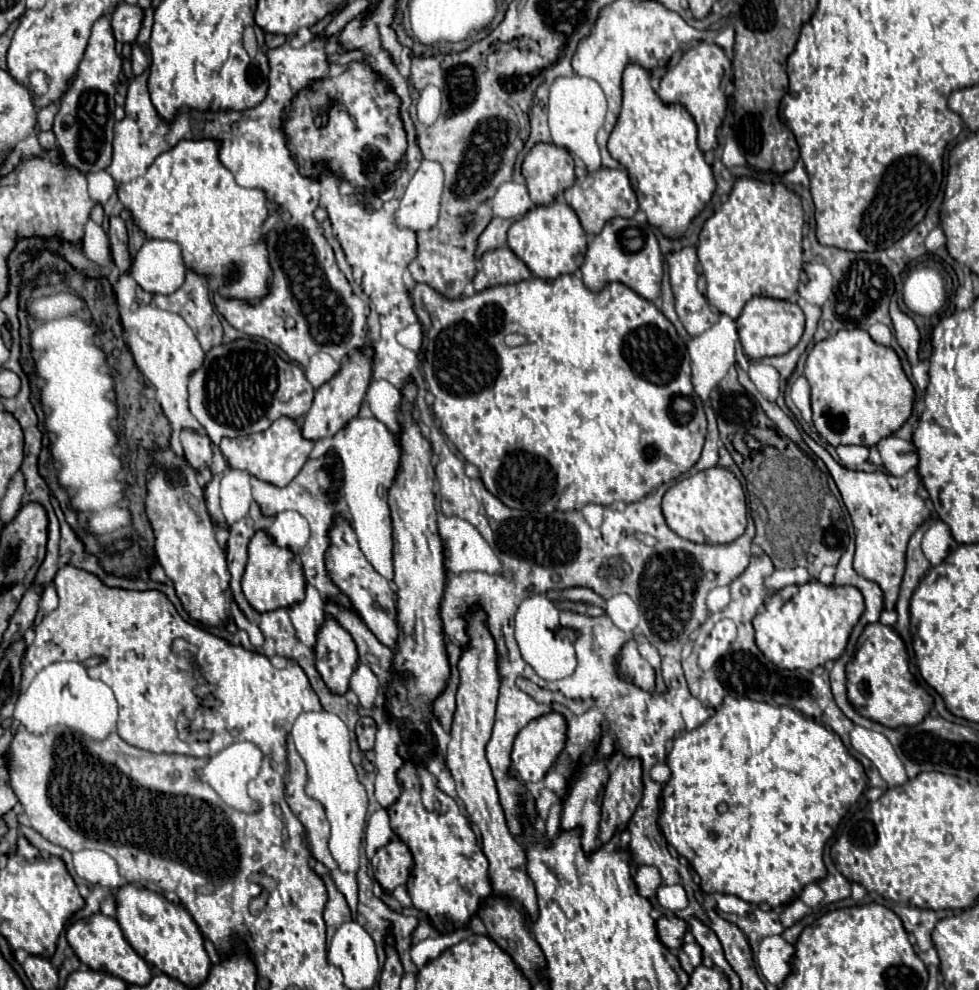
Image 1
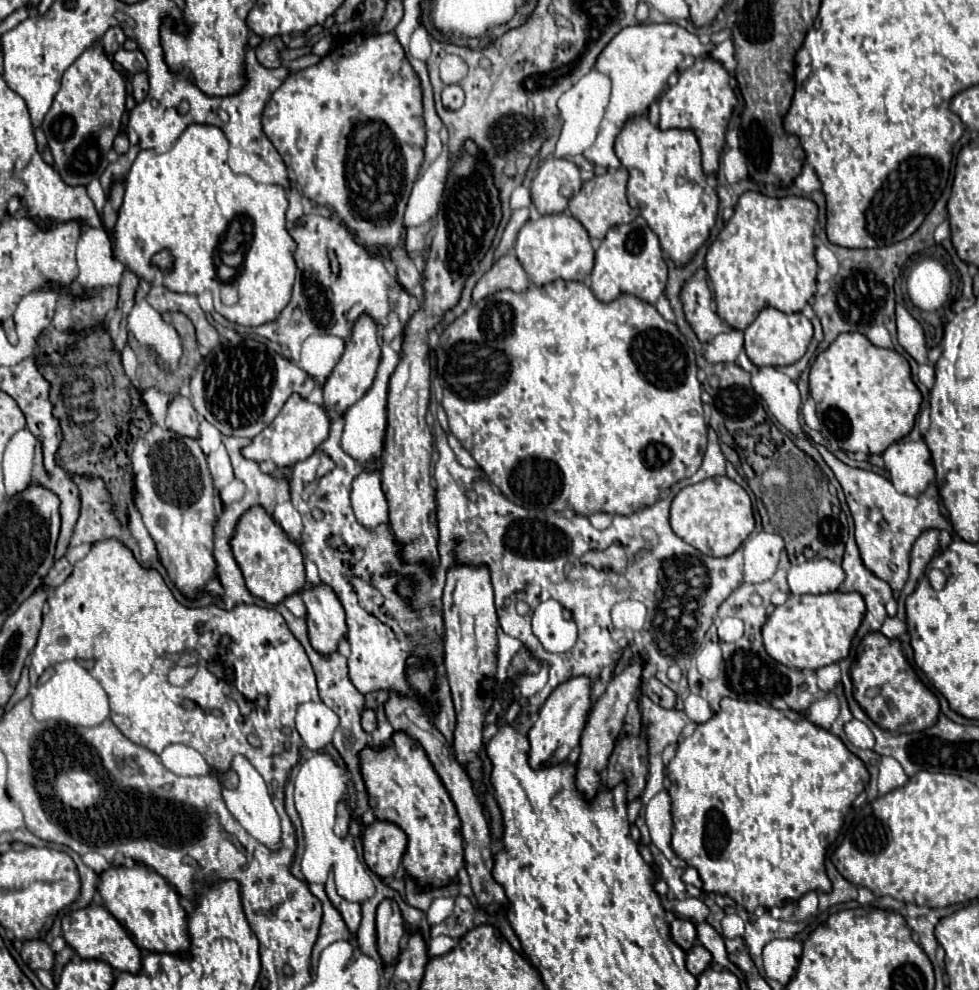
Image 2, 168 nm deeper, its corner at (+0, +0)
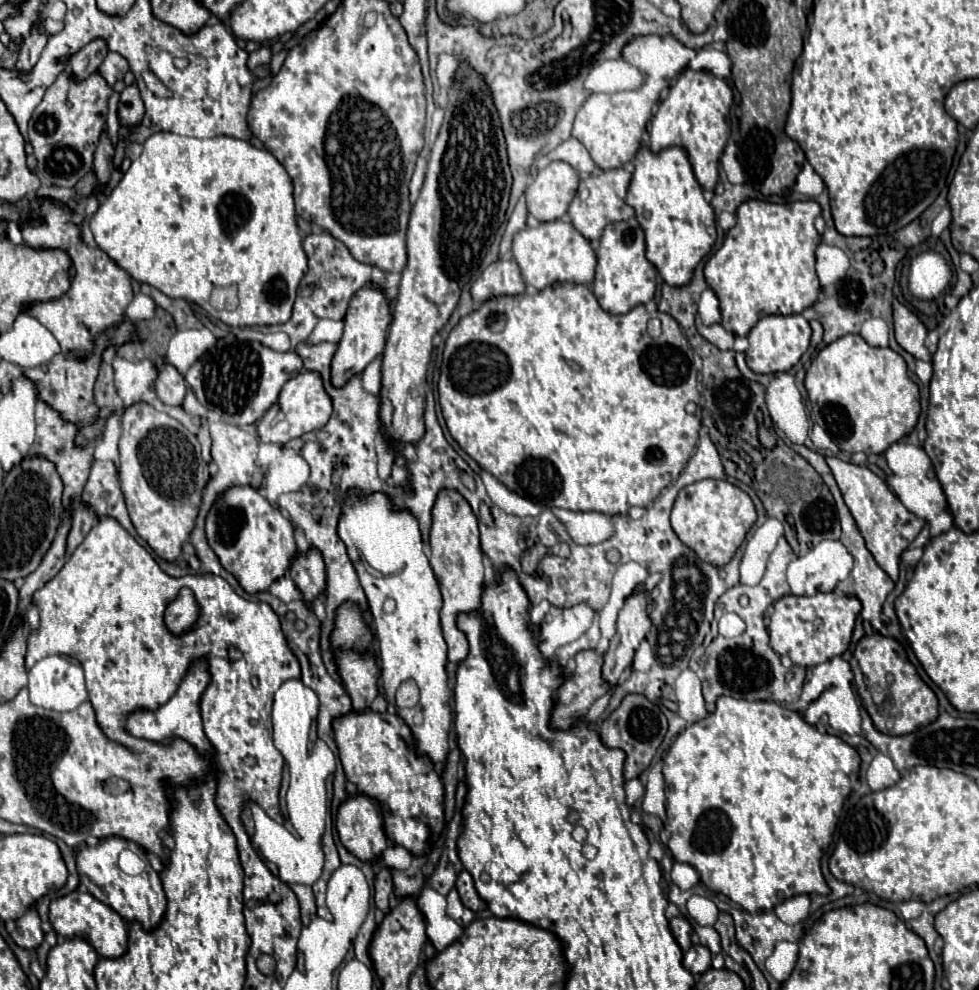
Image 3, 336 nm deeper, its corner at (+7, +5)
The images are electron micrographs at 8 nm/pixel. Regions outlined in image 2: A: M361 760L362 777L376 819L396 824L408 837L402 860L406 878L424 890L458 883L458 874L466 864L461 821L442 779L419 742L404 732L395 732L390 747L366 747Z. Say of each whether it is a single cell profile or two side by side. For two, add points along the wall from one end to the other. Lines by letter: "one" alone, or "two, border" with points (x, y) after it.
A: one

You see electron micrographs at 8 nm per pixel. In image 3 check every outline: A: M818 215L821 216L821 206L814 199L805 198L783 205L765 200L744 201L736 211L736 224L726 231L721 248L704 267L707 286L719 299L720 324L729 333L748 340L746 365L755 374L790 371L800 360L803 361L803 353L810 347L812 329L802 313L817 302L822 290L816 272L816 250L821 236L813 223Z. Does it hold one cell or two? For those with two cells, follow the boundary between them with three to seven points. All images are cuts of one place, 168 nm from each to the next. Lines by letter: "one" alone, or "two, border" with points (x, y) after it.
A: two, border (801, 314), (767, 314), (751, 327), (746, 338)

